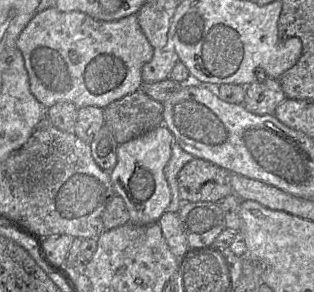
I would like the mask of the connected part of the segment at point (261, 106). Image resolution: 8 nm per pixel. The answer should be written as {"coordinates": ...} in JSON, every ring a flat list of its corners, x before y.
{"coordinates":[[266,77,245,87,243,106,256,115,273,115,277,106,286,99,276,79]]}

